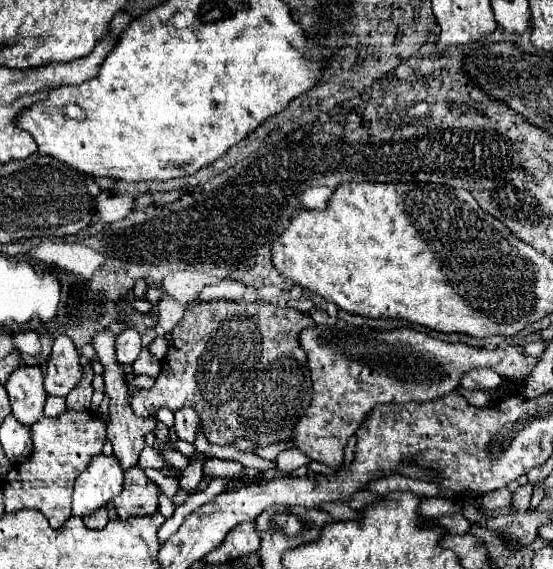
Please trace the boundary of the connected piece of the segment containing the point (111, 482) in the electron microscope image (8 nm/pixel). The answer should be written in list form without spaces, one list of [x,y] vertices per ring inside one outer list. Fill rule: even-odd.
[[[115,454],[93,456],[91,464],[77,476],[73,494],[73,516],[85,516],[111,502],[123,490],[123,466]]]

